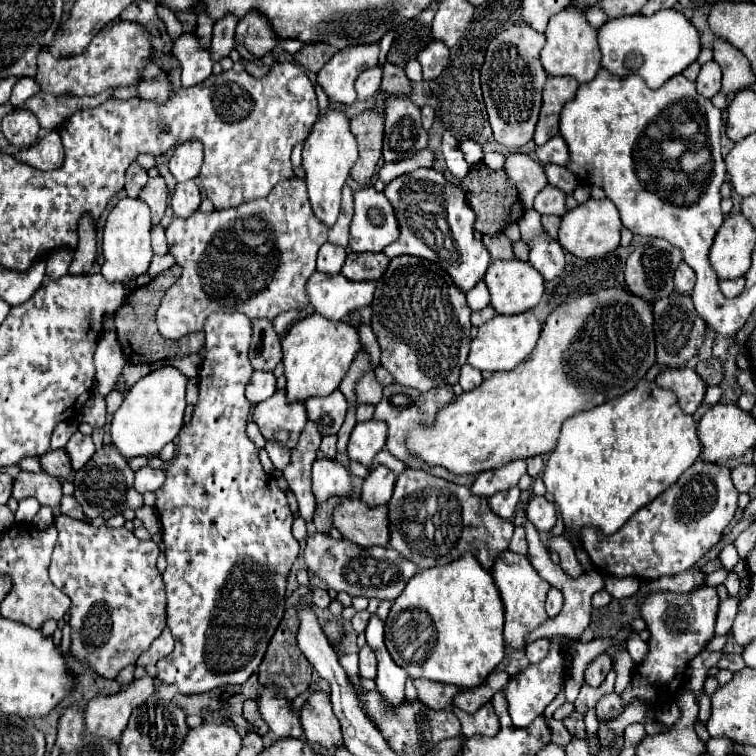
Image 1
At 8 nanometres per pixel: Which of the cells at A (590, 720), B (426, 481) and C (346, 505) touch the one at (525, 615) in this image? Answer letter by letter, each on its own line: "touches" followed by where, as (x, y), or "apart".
A: apart
B: touches (497, 557)
C: apart

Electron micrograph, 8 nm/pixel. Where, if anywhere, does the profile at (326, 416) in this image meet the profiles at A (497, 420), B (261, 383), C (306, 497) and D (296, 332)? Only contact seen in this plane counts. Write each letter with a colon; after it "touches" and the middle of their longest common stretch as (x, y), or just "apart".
A: apart
B: apart
C: touches (316, 425)
D: touches (321, 395)

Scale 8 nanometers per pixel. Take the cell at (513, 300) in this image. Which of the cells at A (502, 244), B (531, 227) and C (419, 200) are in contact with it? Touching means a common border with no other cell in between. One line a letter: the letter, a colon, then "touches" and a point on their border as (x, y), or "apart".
A: touches (502, 259)
B: touches (537, 271)
C: touches (486, 270)

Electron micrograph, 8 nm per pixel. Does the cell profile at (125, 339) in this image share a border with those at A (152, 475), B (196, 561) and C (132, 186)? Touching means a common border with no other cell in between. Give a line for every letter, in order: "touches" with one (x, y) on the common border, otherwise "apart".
A: apart
B: touches (205, 340)
C: apart

